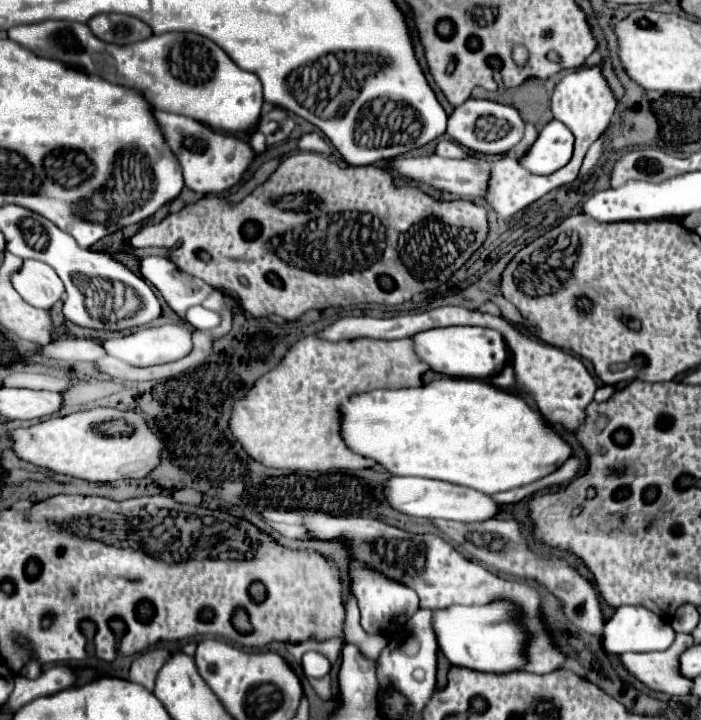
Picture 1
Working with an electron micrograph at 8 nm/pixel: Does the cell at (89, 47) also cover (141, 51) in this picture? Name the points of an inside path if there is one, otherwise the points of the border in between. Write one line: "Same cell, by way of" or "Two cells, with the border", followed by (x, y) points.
Same cell, by way of (114, 50)

